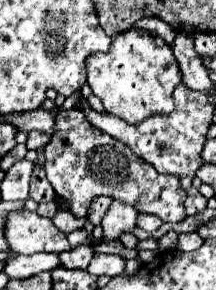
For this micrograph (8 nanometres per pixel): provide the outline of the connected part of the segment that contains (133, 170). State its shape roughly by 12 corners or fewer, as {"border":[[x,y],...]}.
{"border":[[79,109],[55,115],[45,171],[87,219],[111,195],[185,219],[179,179],[159,175]]}

